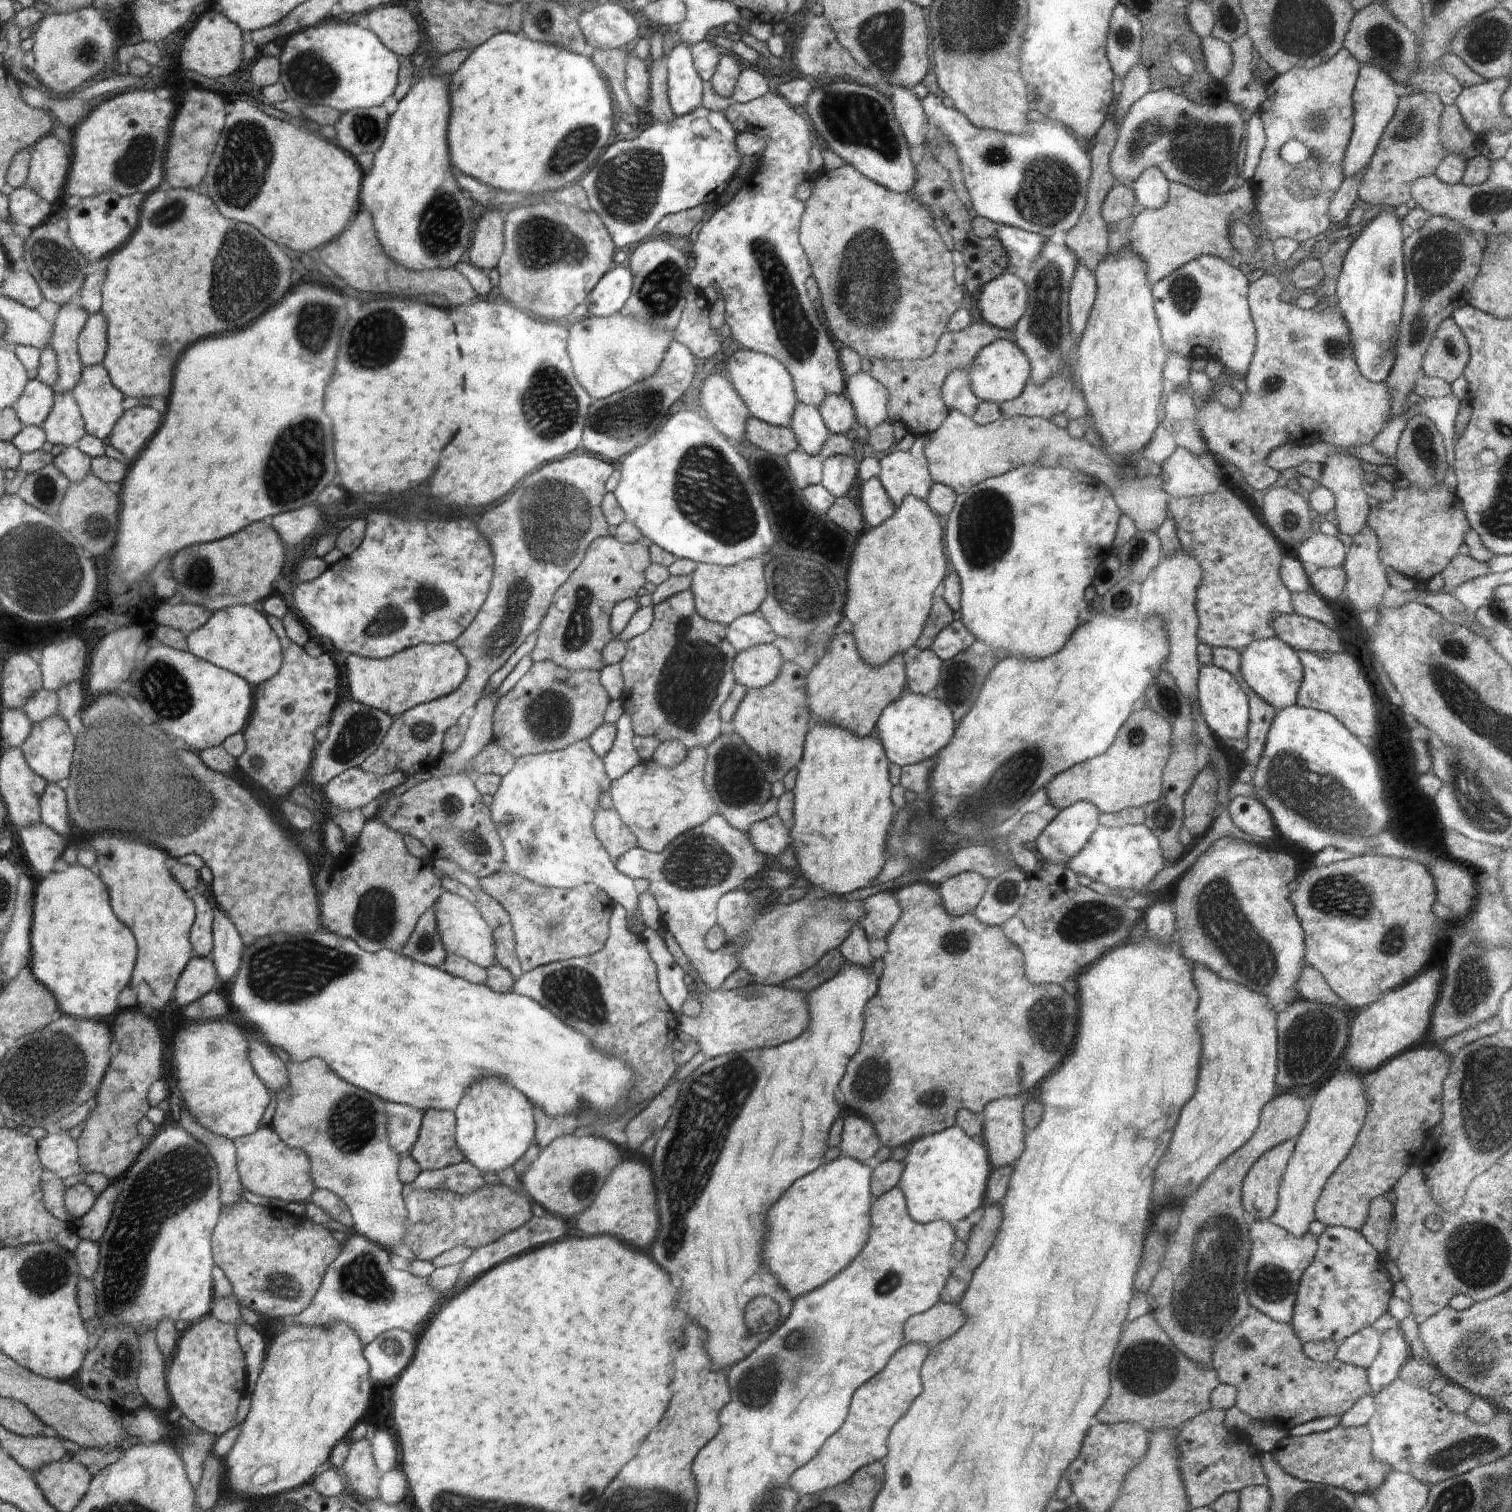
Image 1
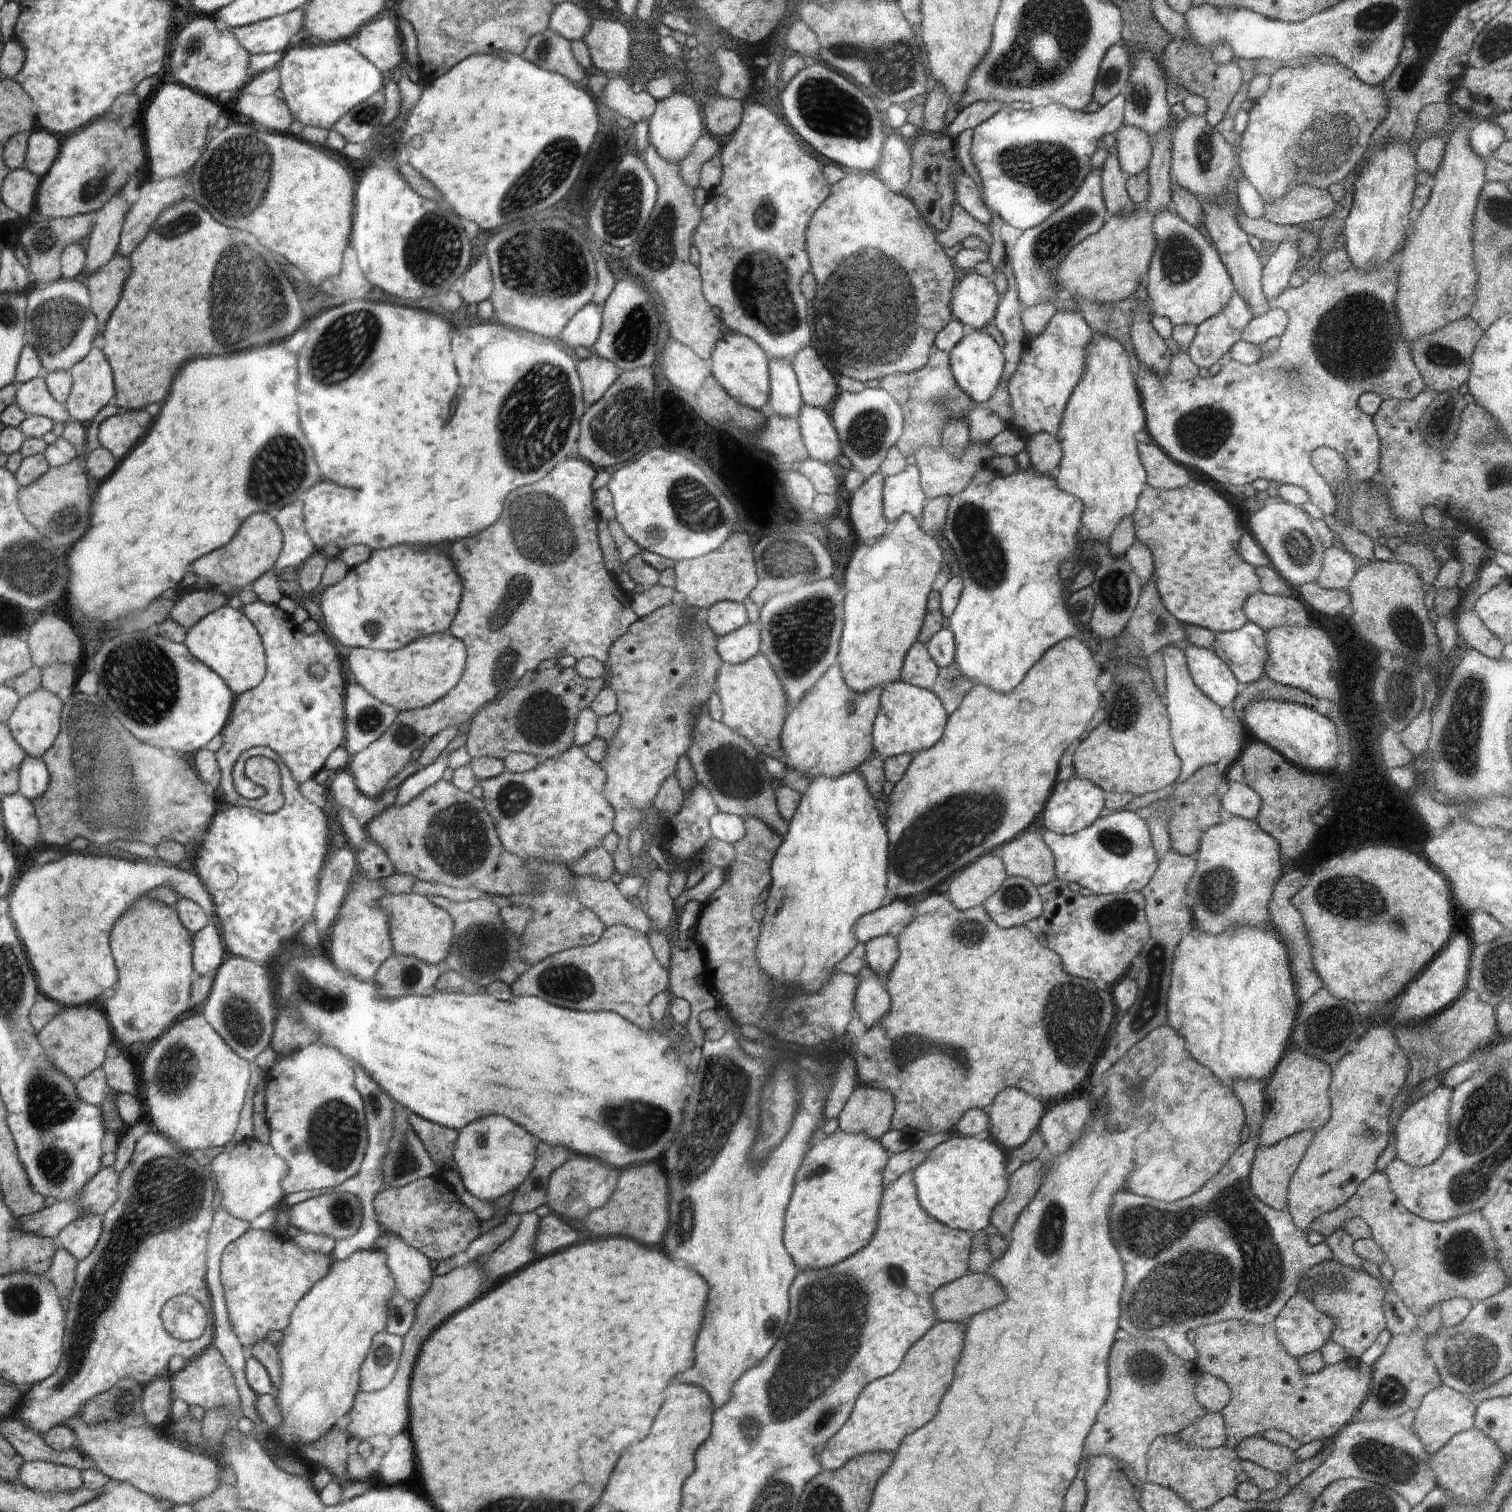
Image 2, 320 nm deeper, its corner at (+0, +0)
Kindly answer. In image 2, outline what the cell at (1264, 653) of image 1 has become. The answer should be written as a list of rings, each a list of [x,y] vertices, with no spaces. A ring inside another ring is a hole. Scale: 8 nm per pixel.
[[[1246,621],[1233,631],[1218,631],[1211,650],[1230,668],[1237,682],[1250,684],[1265,674],[1267,634]]]

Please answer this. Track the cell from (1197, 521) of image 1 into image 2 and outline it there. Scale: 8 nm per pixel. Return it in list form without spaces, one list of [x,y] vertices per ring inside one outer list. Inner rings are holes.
[[[1189,480],[1179,489],[1152,488],[1146,484],[1133,512],[1136,539],[1145,544],[1153,556],[1155,583],[1166,610],[1184,625],[1194,625],[1217,633],[1240,628],[1247,620],[1243,611],[1245,600],[1259,590],[1259,578],[1254,567],[1248,564],[1237,549],[1238,540],[1244,532],[1238,516],[1216,490]]]

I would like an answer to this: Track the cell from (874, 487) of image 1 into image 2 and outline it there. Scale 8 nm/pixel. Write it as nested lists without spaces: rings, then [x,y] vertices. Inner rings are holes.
[[[878,472],[850,493],[848,522],[860,544],[877,542],[891,528],[883,512],[884,482],[886,478]]]

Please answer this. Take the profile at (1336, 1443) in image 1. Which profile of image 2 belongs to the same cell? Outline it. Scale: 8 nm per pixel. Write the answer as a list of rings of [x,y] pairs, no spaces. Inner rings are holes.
[[[1256,1435],[1244,1438],[1235,1450],[1242,1461],[1254,1462],[1266,1470],[1281,1474],[1288,1472],[1290,1467],[1301,1461],[1296,1456],[1296,1450],[1290,1450],[1282,1444],[1274,1444]]]

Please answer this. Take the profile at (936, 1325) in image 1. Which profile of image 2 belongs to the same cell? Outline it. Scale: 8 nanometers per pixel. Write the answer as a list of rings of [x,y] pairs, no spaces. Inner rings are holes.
[[[969,1273],[940,1287],[931,1300],[938,1322],[967,1324],[972,1316],[1006,1300],[1004,1288],[988,1273]]]

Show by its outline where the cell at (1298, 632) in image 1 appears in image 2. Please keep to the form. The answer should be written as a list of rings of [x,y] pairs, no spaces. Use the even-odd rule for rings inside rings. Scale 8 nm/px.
[[[1253,592],[1243,604],[1248,621],[1268,632],[1274,627],[1310,625],[1307,608],[1296,598]]]

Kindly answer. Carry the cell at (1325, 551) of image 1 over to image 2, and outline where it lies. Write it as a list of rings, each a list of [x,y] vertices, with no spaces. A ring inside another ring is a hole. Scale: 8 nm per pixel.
[[[1332,546],[1323,552],[1321,571],[1316,582],[1325,589],[1346,590],[1356,571],[1354,556]]]

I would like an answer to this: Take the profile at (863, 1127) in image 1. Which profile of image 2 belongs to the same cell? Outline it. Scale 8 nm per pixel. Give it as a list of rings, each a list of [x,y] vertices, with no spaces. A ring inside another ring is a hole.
[[[858,1085],[838,1118],[840,1130],[848,1134],[864,1132],[872,1140],[880,1139],[891,1130],[895,1115],[895,1097],[892,1092]]]

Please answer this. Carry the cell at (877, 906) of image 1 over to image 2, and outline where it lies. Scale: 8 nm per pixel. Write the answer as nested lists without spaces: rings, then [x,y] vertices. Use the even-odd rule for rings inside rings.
[[[891,933],[873,939],[865,944],[865,954],[867,966],[870,966],[876,973],[888,974],[899,958],[897,936],[892,936]]]

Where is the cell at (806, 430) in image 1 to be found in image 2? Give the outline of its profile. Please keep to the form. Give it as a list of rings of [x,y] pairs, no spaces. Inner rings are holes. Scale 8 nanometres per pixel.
[[[768,357],[770,368],[770,400],[772,412],[798,418],[802,405],[801,390],[792,363],[788,359]]]

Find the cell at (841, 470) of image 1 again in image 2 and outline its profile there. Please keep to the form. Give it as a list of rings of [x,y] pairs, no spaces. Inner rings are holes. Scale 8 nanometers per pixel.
[[[804,403],[797,419],[810,456],[823,463],[837,462],[843,450],[829,412]]]

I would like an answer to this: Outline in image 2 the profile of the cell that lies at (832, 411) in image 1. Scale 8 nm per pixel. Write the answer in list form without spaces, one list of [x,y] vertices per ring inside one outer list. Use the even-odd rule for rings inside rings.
[[[813,347],[800,351],[792,363],[806,405],[830,411],[839,392],[837,382]]]

